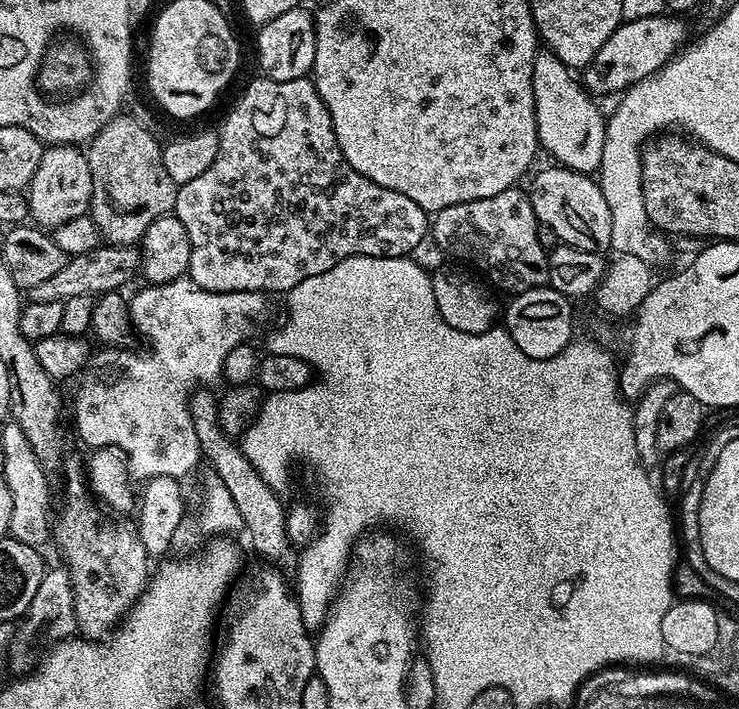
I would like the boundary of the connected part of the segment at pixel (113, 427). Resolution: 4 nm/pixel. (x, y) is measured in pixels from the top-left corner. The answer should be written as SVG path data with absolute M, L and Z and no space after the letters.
M190 279L174 280L165 284L148 284L137 294L136 297L127 301L128 312L131 316L131 324L133 329L138 333L139 339L144 339L148 343L148 349L136 352L134 348L104 348L100 353L96 353L89 359L83 374L82 382L76 394L76 426L78 434L83 442L88 444L87 447L104 448L107 445L113 445L120 448L127 454L128 468L132 472L133 479L146 481L156 476L172 476L176 479L185 479L184 476L194 471L196 463L201 463L202 453L196 435L194 434L194 426L190 418L188 398L193 392L197 391L201 386L212 386L216 379L220 380L224 375L224 363L227 355L239 344L245 343L248 337L248 320L244 320L244 315L240 309L240 303L246 298L246 292L211 292L210 290L202 290L202 286L198 286Z

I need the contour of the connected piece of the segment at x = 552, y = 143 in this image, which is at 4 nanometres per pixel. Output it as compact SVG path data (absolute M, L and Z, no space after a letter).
M547 50L537 51L536 57L534 58L534 74L532 75L532 81L534 82L534 110L536 111L536 139L539 147L544 148L553 156L555 163L561 168L569 168L575 172L586 172L589 174L595 173L599 169L600 163L602 162L602 142L604 141L604 125L606 123L605 113L600 113L600 108L595 104L597 101L593 99L587 88L584 87L583 83L579 79L576 80L574 77L573 69L568 68L564 65L561 60L554 55L554 53Z

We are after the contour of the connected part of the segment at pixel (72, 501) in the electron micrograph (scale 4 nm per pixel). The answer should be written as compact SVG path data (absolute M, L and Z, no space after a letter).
M72 468L64 480L64 501L56 516L56 544L60 547L63 567L67 568L74 594L74 614L81 637L104 640L123 621L136 600L148 587L150 579L149 554L139 537L137 525L128 518L107 520L105 509L94 499L83 471Z

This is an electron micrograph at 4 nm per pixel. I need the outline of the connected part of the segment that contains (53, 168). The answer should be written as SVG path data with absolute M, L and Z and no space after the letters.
M75 144L45 147L42 162L26 189L31 221L46 230L54 230L76 217L85 215L92 204L92 175L87 155Z

